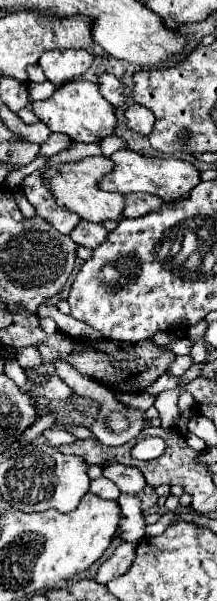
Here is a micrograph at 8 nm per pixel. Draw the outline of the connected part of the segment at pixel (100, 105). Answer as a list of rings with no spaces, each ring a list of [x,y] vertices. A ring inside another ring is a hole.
[[[68,81],[62,89],[56,89],[52,97],[44,101],[36,101],[32,105],[36,117],[50,127],[54,133],[66,133],[74,141],[82,143],[98,143],[100,139],[114,135],[116,129],[116,115],[114,107],[100,95],[100,89],[92,81]]]

